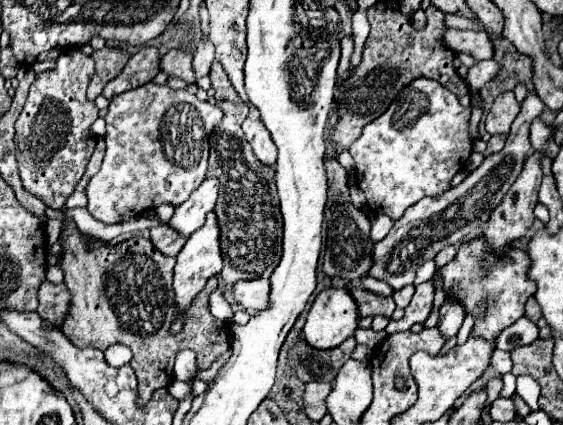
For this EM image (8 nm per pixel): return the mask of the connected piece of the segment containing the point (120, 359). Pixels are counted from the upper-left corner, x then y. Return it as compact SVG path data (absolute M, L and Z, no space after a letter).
M114 344L104 354L106 354L106 362L110 366L124 366L124 364L128 364L132 360L132 352L124 344Z

